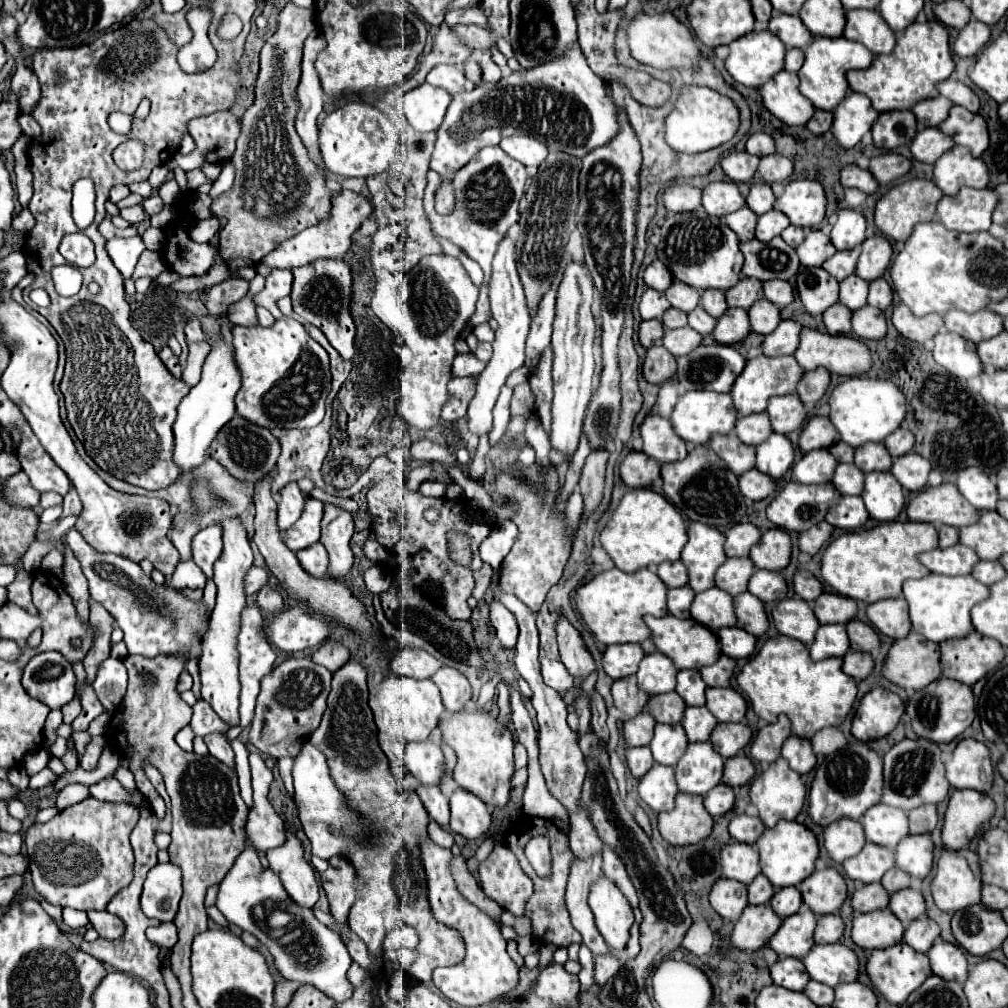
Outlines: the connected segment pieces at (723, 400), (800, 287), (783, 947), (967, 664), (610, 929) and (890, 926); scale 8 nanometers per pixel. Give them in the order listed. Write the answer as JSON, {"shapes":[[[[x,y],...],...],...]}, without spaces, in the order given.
{"shapes":[[[[687,391],[679,397],[673,413],[671,413],[671,425],[675,429],[675,433],[683,439],[683,441],[691,441],[695,445],[703,445],[709,441],[709,437],[713,433],[721,433],[727,435],[729,431],[733,431],[735,421],[737,421],[737,411],[733,407],[731,395],[729,393],[715,393],[715,391]]],[[[821,267],[803,269],[797,275],[797,293],[809,315],[821,315],[839,299],[839,283]]],[[[795,913],[789,919],[783,919],[781,929],[769,939],[769,947],[779,957],[795,957],[801,959],[815,945],[813,929],[815,929],[815,913]]],[[[971,631],[967,637],[941,641],[939,647],[943,677],[961,681],[969,687],[985,677],[1005,657],[1003,645],[977,631]]],[[[601,875],[593,881],[589,891],[589,907],[595,915],[595,925],[611,949],[625,949],[629,939],[629,927],[633,925],[633,909],[621,889],[607,877]]],[[[881,909],[855,915],[851,939],[861,949],[877,949],[899,943],[903,931],[903,923],[897,917],[893,917],[889,909]]]]}

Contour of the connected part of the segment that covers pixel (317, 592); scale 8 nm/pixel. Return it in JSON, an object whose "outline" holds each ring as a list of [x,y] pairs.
{"outline":[[[267,477],[261,483],[257,483],[255,485],[255,497],[253,497],[253,501],[255,501],[255,535],[253,535],[253,543],[257,545],[259,553],[263,555],[267,569],[279,579],[279,583],[289,593],[289,597],[309,605],[311,609],[315,609],[317,613],[321,613],[325,617],[331,617],[337,623],[341,623],[341,625],[345,625],[345,627],[369,637],[371,623],[365,617],[365,607],[361,605],[361,601],[357,601],[343,583],[339,583],[335,579],[329,579],[329,577],[313,577],[313,575],[305,573],[305,569],[297,561],[295,553],[291,549],[287,549],[285,543],[281,541],[281,531],[279,531],[277,521],[275,521],[277,503],[271,497],[269,483],[271,483],[271,477]]]}

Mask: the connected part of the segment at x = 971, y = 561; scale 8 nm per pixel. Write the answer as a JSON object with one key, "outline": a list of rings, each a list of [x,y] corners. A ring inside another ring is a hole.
{"outline":[[[961,543],[947,549],[933,549],[917,555],[917,559],[931,571],[939,575],[969,575],[973,565],[979,561],[977,553]]]}

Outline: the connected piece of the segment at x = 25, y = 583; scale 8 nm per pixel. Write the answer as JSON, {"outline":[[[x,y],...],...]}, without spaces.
{"outline":[[[21,569],[21,571],[17,573],[17,577],[15,577],[15,581],[7,587],[7,591],[9,591],[7,599],[9,599],[11,603],[19,605],[21,609],[29,611],[32,615],[37,615],[38,611],[35,609],[33,601],[31,601],[31,583],[33,583],[33,575],[31,575],[29,571]]]}

